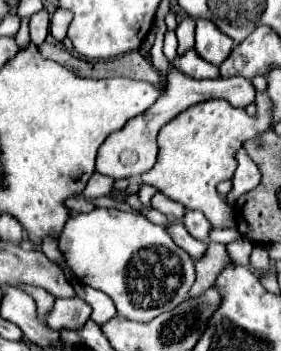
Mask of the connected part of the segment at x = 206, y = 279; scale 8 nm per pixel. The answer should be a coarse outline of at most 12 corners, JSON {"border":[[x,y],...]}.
{"border":[[208,244],[190,298],[202,296],[230,262],[224,244]]}

